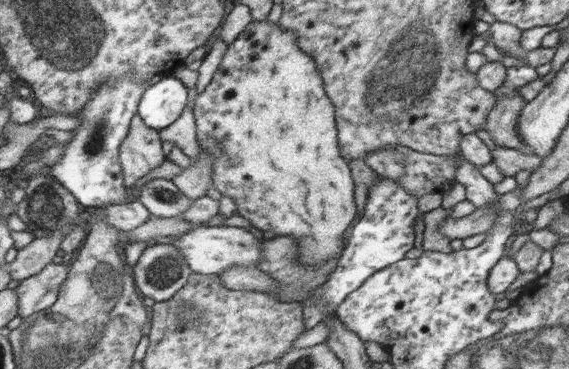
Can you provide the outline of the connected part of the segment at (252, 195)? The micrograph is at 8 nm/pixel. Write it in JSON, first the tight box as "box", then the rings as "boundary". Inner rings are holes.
{"box":[193,20,357,267],"boundary":[[[268,20],[251,21],[230,44],[227,44],[227,49],[217,66],[216,73],[212,74],[208,88],[196,97],[193,111],[197,120],[200,146],[208,149],[213,158],[213,171],[211,172],[213,188],[235,202],[236,214],[246,219],[252,228],[260,232],[274,232],[276,237],[284,235],[296,239],[299,246],[297,261],[311,267],[319,267],[320,263],[326,263],[328,259],[335,258],[344,248],[343,234],[357,212],[353,197],[355,183],[351,176],[350,166],[346,166],[346,162],[338,156],[337,128],[334,128],[334,118],[332,118],[335,108],[332,108],[330,100],[326,98],[322,90],[322,80],[318,76],[317,66],[314,66],[312,62],[313,57],[310,54],[306,56],[304,52],[298,50],[297,38],[295,33],[280,29],[277,24],[272,24]]]}

